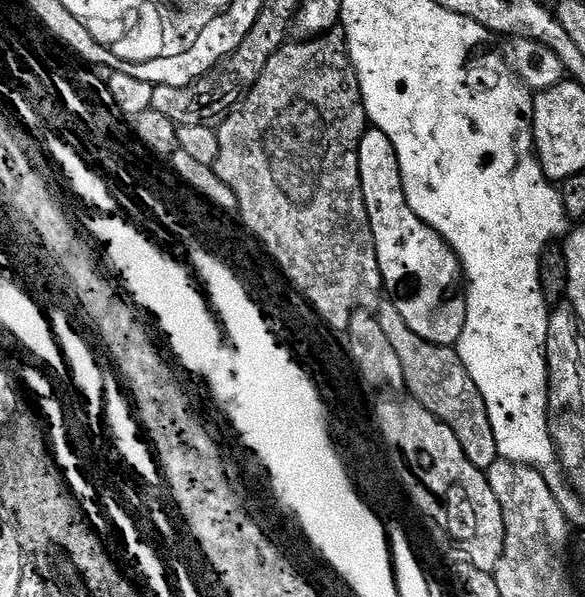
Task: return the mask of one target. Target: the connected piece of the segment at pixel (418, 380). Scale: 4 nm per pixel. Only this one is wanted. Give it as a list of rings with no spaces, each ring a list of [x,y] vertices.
[[[388,298],[380,301],[375,315],[379,326],[383,326],[383,334],[387,334],[387,342],[391,342],[391,350],[395,350],[395,354],[399,354],[399,366],[403,366],[403,378],[405,379],[404,387],[409,388],[410,392],[408,395],[416,403],[422,404],[428,412],[435,414],[435,418],[442,420],[451,430],[451,434],[455,434],[455,438],[459,438],[459,446],[463,448],[463,454],[467,458],[467,462],[471,462],[471,466],[488,470],[499,459],[495,446],[495,430],[491,430],[491,418],[487,414],[487,406],[483,402],[475,382],[471,382],[471,374],[467,374],[463,362],[457,356],[456,347],[432,344],[419,338],[419,334],[415,334],[407,326],[407,322],[403,322],[403,314],[399,314],[399,310]]]

